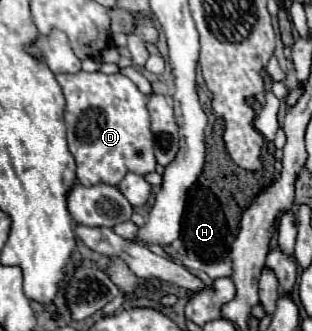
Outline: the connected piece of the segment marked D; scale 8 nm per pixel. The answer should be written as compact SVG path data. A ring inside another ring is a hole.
M76 72L76 74L58 74L56 76L64 98L66 98L66 110L64 110L64 122L68 128L68 148L76 160L76 178L84 186L92 184L112 184L118 186L118 182L124 178L126 172L136 172L140 176L156 170L156 158L152 150L152 134L150 134L150 116L146 110L148 98L136 88L136 84L126 78L124 74L102 74L102 72Z

